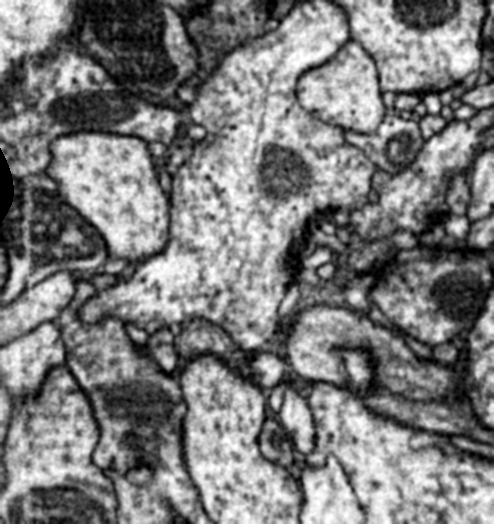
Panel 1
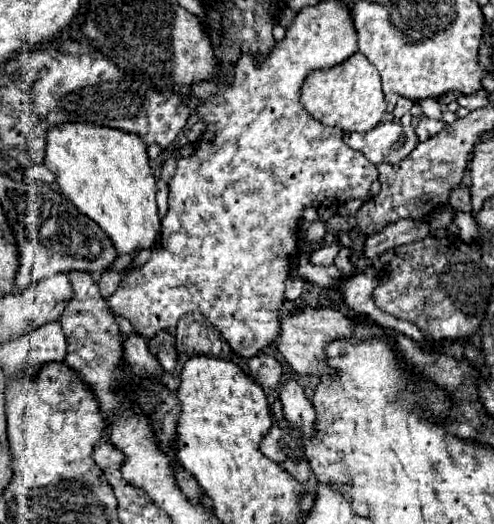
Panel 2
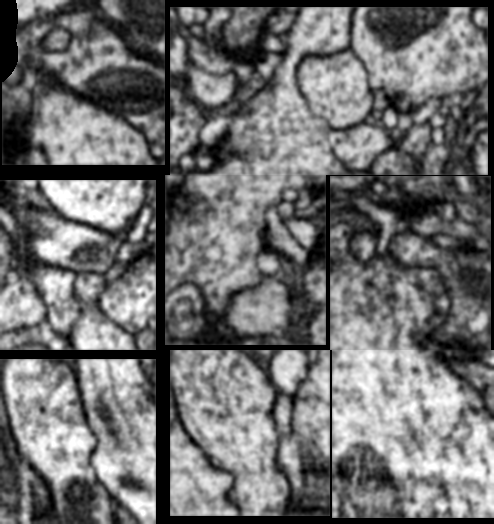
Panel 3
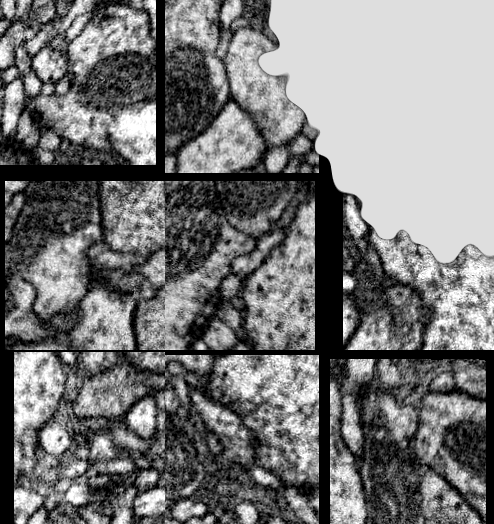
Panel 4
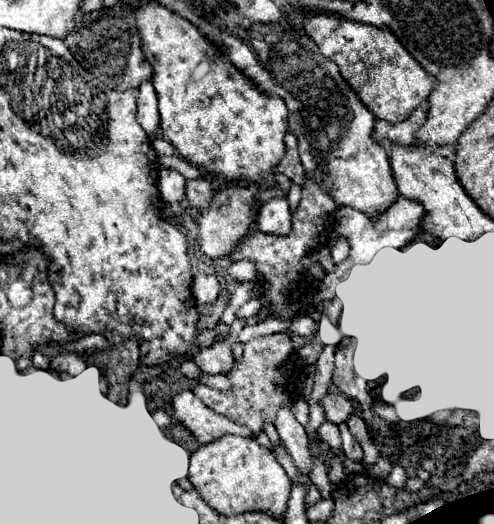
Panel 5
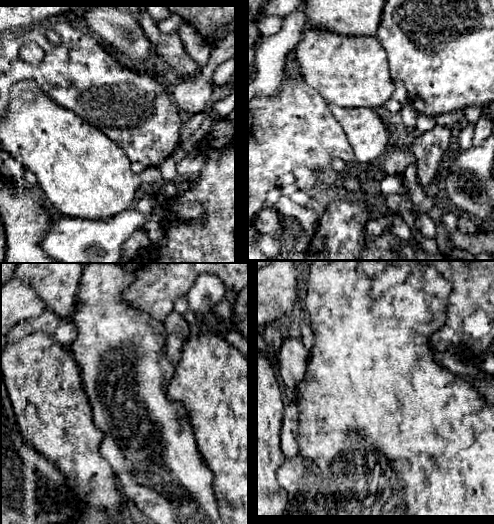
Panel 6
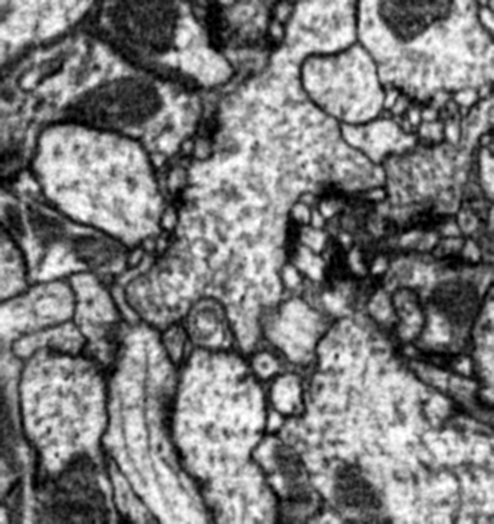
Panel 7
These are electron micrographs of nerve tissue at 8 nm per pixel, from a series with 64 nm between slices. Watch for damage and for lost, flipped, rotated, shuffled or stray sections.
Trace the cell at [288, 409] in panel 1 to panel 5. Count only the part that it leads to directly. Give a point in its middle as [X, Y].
[171, 185]

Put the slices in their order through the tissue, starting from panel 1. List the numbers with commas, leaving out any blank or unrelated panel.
1, 2, 7, 3, 6, 5, 4

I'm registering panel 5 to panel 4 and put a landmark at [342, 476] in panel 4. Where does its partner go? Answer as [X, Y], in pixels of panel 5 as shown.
[238, 85]

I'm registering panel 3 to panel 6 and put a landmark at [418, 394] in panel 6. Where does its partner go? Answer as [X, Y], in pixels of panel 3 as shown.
[423, 392]

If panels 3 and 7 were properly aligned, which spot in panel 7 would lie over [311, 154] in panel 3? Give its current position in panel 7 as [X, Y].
[313, 142]

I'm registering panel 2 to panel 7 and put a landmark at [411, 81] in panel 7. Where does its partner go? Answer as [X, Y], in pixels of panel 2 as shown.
[415, 88]

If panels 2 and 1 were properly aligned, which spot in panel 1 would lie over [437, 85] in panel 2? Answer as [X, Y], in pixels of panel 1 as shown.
[441, 82]

